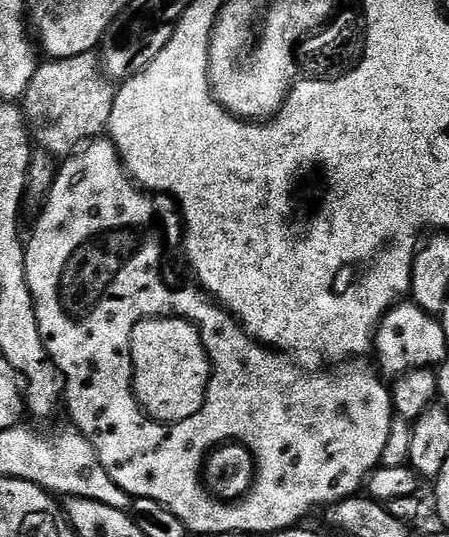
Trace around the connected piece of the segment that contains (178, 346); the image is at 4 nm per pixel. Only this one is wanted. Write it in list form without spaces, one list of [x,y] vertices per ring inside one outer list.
[[[160,316],[137,322],[129,341],[129,361],[133,363],[133,395],[153,421],[172,424],[199,412],[205,402],[211,367],[194,323]]]

